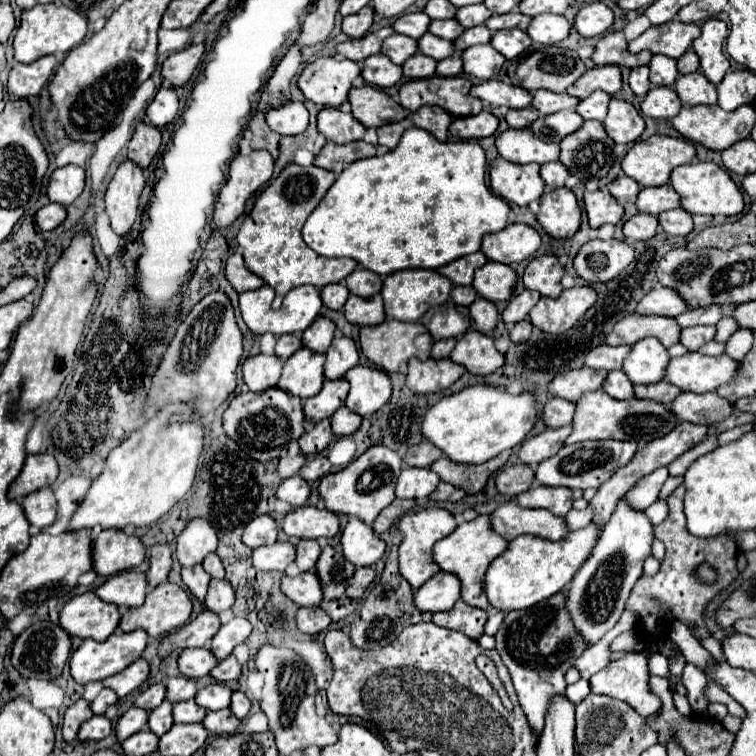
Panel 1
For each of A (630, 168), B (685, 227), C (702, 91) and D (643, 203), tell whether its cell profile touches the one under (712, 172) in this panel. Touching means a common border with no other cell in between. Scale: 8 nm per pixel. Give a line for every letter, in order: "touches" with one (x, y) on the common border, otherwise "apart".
A: touches (678, 166)
B: touches (686, 210)
C: apart
D: touches (676, 192)

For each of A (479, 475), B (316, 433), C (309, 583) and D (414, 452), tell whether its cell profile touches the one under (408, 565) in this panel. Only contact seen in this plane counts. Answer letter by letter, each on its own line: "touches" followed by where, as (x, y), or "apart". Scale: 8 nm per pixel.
A: apart
B: apart
C: apart
D: apart

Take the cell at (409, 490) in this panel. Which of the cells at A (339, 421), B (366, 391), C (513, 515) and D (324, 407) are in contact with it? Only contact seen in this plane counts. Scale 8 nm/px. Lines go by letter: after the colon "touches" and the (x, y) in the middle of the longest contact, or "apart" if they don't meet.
A: apart
B: apart
C: apart
D: apart

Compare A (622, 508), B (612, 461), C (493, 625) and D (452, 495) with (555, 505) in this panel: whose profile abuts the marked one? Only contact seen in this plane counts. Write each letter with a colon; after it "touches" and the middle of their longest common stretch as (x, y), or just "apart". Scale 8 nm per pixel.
A: apart
B: touches (556, 486)
C: apart
D: apart

